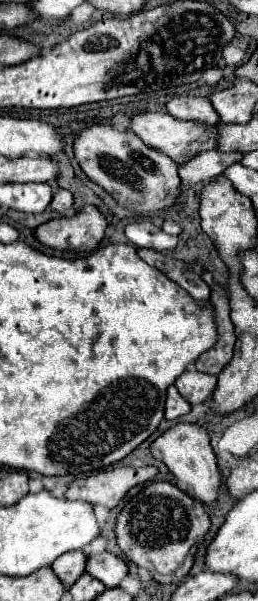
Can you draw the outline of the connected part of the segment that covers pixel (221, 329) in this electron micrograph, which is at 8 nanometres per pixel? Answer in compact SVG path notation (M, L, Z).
M220 287L212 289L212 307L214 307L214 321L218 329L218 341L212 349L202 353L196 359L196 369L202 373L212 373L218 375L222 367L232 359L234 353L234 327L230 321L230 309L228 309L228 299Z

